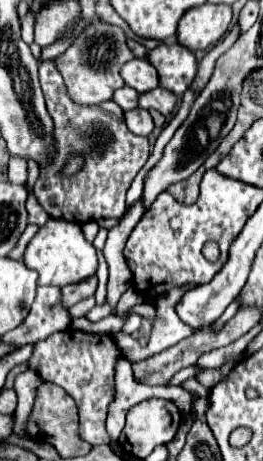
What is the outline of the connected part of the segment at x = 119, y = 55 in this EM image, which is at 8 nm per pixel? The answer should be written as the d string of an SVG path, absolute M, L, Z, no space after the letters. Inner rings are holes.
M93 18L91 24L87 24L87 28L77 36L77 40L61 56L57 56L55 62L69 90L69 98L81 106L95 106L111 100L113 92L125 86L125 80L119 72L129 60L133 60L133 52L127 46L123 28L107 24L101 18Z

